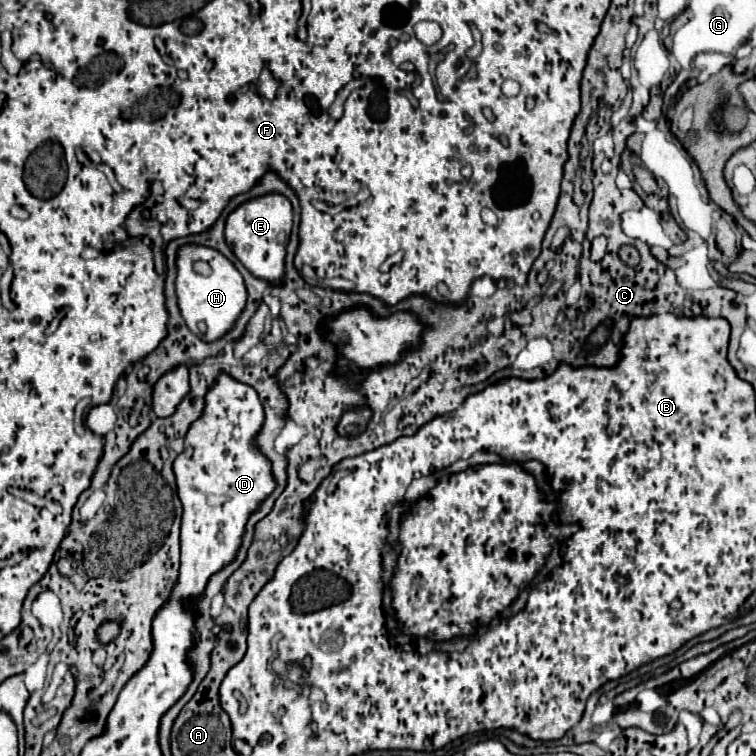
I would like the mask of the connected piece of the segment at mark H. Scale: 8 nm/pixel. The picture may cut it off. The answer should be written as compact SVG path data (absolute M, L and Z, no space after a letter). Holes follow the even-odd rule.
M186 244L178 248L176 254L176 296L178 296L178 308L182 312L182 318L186 320L188 328L198 334L202 340L212 342L220 338L226 330L232 328L238 314L242 312L246 304L246 286L240 276L240 272L234 268L234 264L222 256L218 250L208 246L196 246ZM194 264L209 264L211 273L202 275L194 271Z

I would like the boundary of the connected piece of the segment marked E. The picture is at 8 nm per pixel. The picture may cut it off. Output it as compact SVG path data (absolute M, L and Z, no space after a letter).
M278 192L264 194L252 200L246 200L238 208L234 208L226 218L224 238L230 250L236 254L236 258L256 276L262 280L268 280L272 284L278 284L282 278L284 268L284 256L286 256L286 242L282 240L290 236L292 230L292 206L290 200Z

